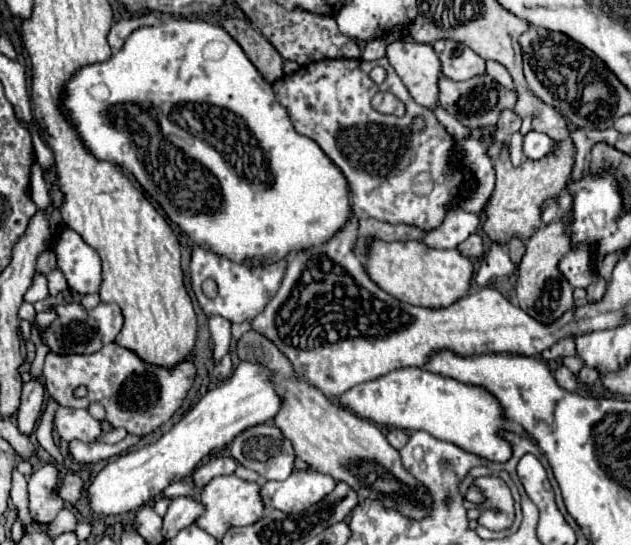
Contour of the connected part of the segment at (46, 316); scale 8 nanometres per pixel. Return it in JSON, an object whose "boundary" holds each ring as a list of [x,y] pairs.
{"boundary":[[[51,310],[37,312],[37,316],[35,316],[35,320],[37,320],[37,324],[39,324],[41,332],[47,332],[47,328],[51,326],[51,322],[53,322],[55,318],[57,318],[57,314],[55,314],[55,312],[51,312]]]}

